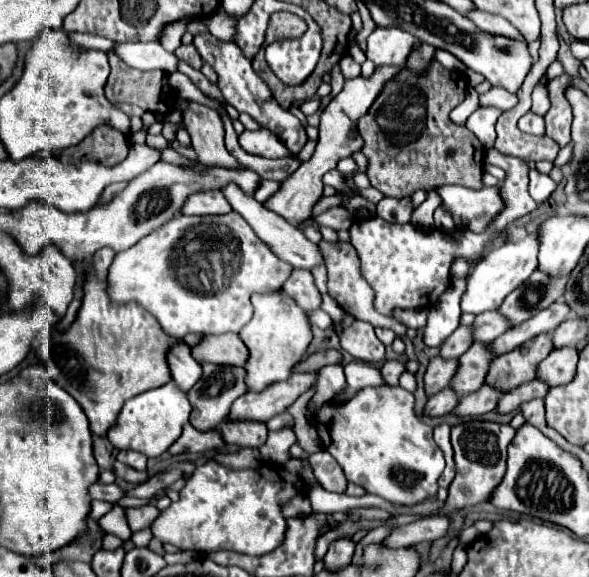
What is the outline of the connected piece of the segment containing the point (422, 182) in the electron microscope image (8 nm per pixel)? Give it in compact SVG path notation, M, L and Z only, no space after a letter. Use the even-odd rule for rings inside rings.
M436 63L436 71L428 71L424 77L416 77L410 73L400 73L398 79L392 79L382 89L382 95L374 101L374 107L358 121L358 133L364 139L362 153L368 159L366 175L378 191L386 197L410 197L418 189L434 189L442 185L464 185L470 189L482 189L482 161L484 161L484 147L478 137L464 125L456 125L450 119L450 111L460 105L466 97L466 77L460 71L450 71ZM404 91L412 91L406 95Z

